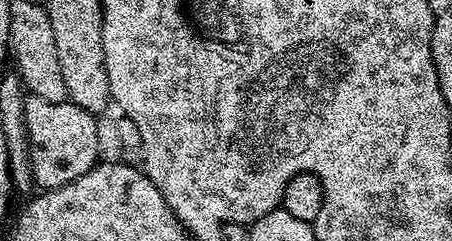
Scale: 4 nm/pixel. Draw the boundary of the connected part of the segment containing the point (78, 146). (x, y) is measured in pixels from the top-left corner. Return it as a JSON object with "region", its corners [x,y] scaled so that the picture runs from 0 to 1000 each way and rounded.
{"region":[[[71,390],[55,402],[55,535],[64,560],[64,693],[73,718],[73,763],[84,784],[128,780],[184,722],[192,722],[217,676],[219,573],[215,494],[208,469],[139,423],[104,423]]]}

